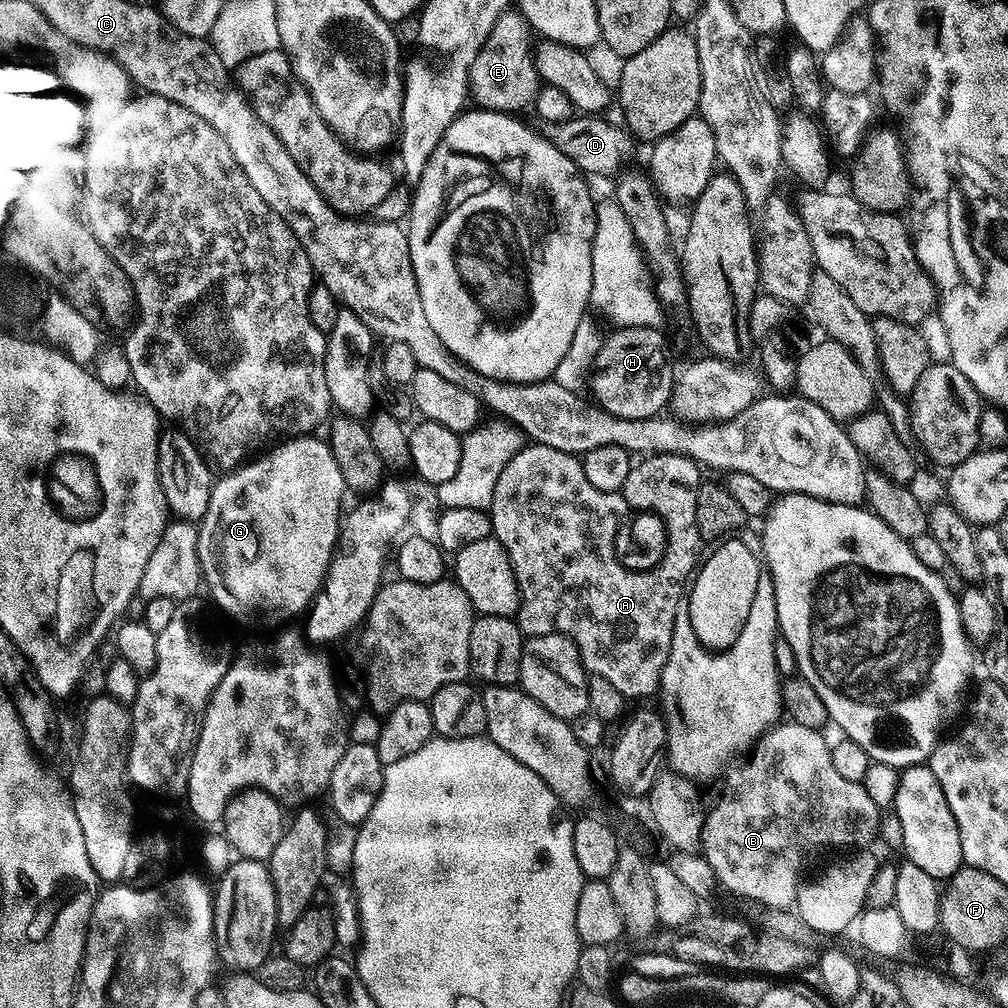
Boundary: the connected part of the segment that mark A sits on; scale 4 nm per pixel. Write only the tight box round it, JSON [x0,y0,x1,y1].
[490,442,702,701]

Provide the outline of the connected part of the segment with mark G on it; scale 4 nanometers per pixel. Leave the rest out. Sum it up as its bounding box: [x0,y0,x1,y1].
[139,434,346,624]

